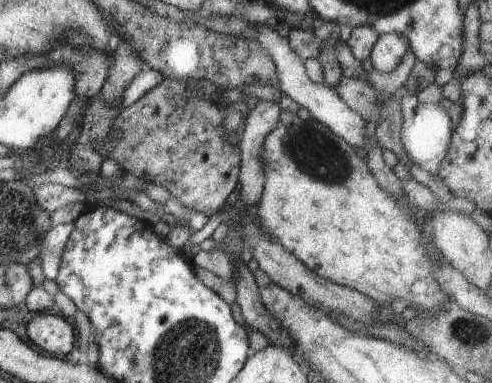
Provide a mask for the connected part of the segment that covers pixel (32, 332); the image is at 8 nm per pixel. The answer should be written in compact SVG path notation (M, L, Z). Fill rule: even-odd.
M40 313L26 328L27 338L51 356L67 356L75 346L76 327L65 317Z

